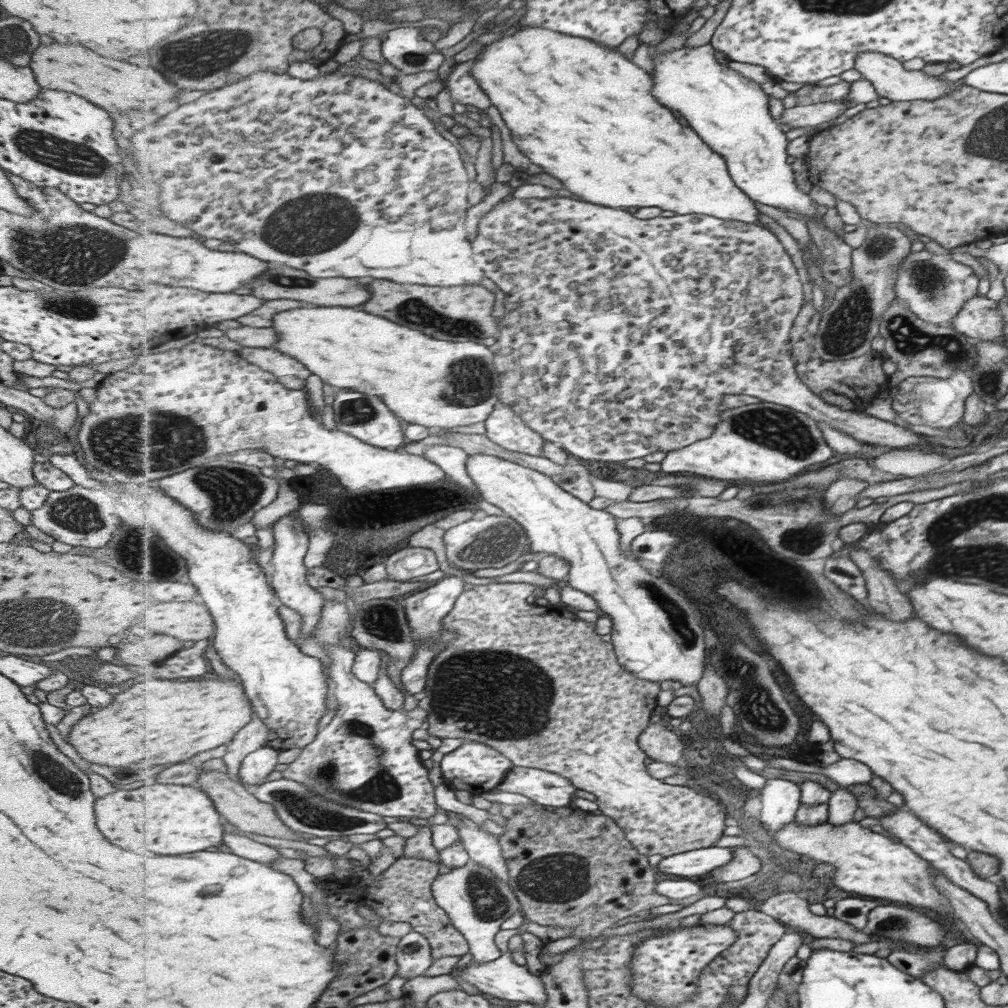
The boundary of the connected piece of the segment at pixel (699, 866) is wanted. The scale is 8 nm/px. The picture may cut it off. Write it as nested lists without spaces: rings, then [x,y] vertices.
[[[709,847],[663,858],[659,861],[654,871],[658,870],[663,874],[673,874],[684,878],[690,876],[701,876],[712,872],[720,866],[731,862],[734,852],[728,847]]]

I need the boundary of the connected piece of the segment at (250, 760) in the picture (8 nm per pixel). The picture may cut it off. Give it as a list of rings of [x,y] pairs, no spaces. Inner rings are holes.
[[[269,746],[252,752],[240,768],[240,778],[247,786],[265,784],[279,764],[279,751]]]

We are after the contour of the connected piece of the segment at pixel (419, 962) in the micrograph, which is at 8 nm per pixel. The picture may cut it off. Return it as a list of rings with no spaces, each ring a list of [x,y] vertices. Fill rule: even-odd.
[[[416,930],[399,939],[395,958],[397,958],[397,975],[411,979],[425,974],[435,962],[430,941]]]

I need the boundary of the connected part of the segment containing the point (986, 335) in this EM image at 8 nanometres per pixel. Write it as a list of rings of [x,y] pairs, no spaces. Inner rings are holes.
[[[989,298],[965,301],[964,308],[957,313],[951,326],[972,340],[1002,341],[1003,320],[997,302]]]

